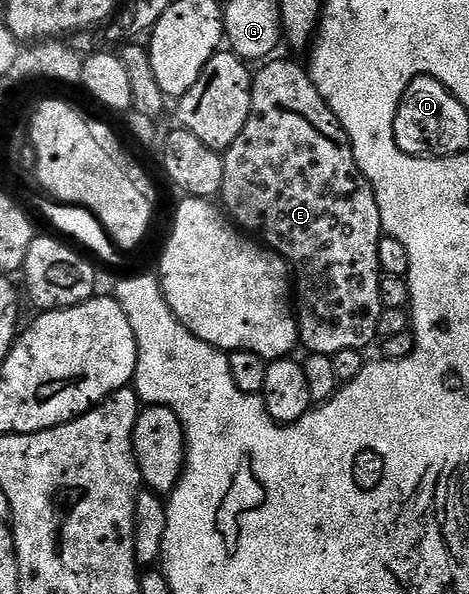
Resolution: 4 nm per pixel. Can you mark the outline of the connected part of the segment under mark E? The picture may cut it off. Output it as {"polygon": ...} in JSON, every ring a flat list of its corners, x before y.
{"polygon":[[277,59,266,62,265,67,253,76,253,88,251,89,251,113,247,117,247,125,243,125,243,133,235,137,235,145,231,145,223,153,223,185,221,186,220,202,225,202,224,210,228,218,242,232,256,237,270,251,285,258,292,274,295,276,295,314,297,317,297,333,299,343,306,352,314,355,334,355,343,353,343,349,364,352,365,346,372,339,378,338,379,317,382,313,381,298,379,297,379,285,381,284,381,266,379,265,379,241,383,237,381,218,379,217,379,205,375,201,373,187,367,181,367,177,359,169,355,161,355,153,351,149,351,141,343,129,343,125,331,113,327,101,315,89,308,70,289,59]]}

